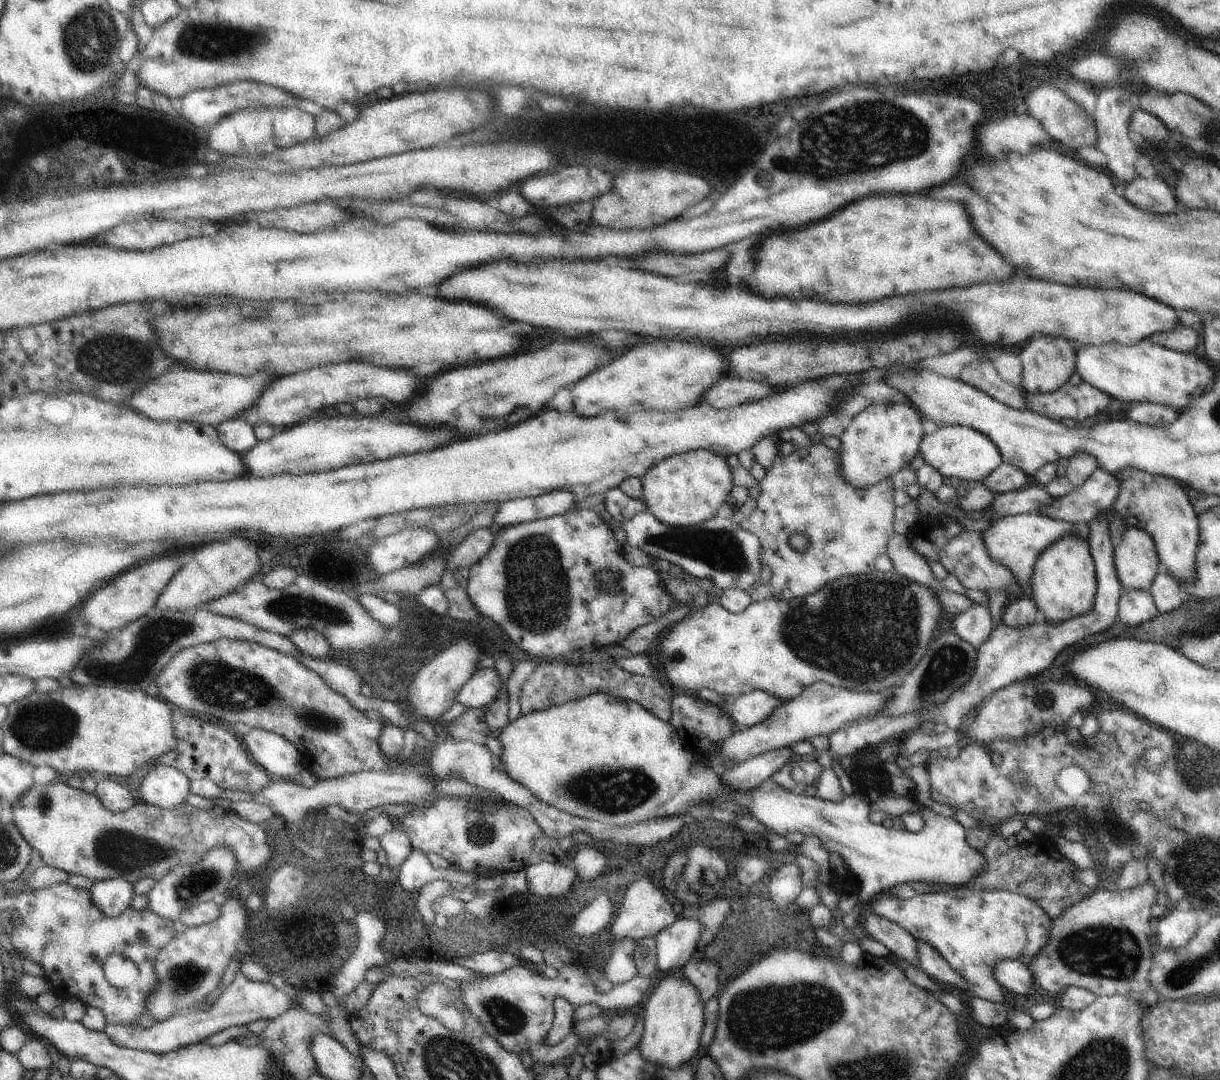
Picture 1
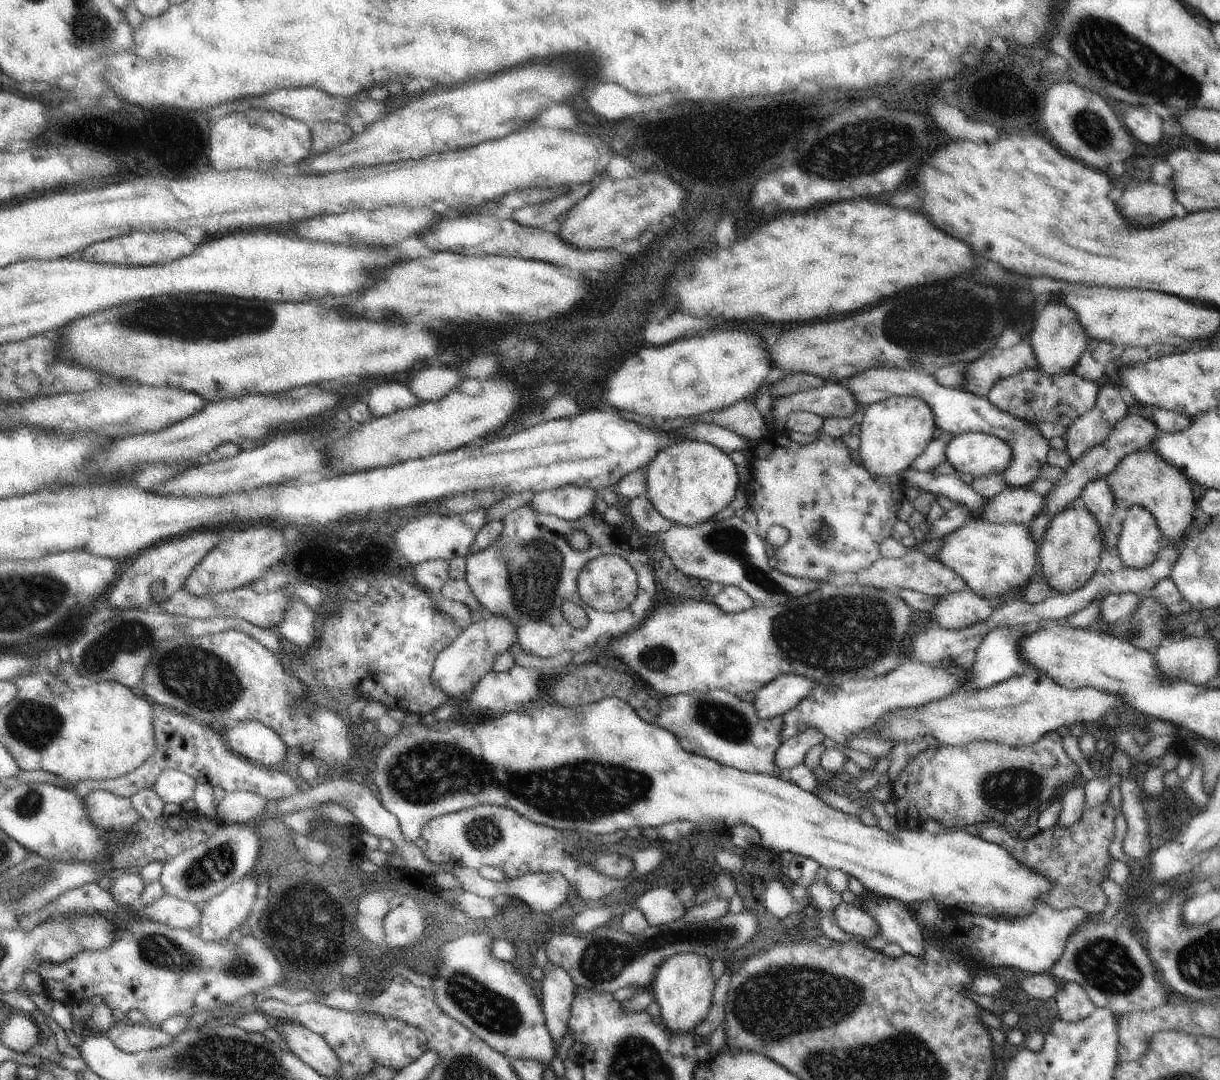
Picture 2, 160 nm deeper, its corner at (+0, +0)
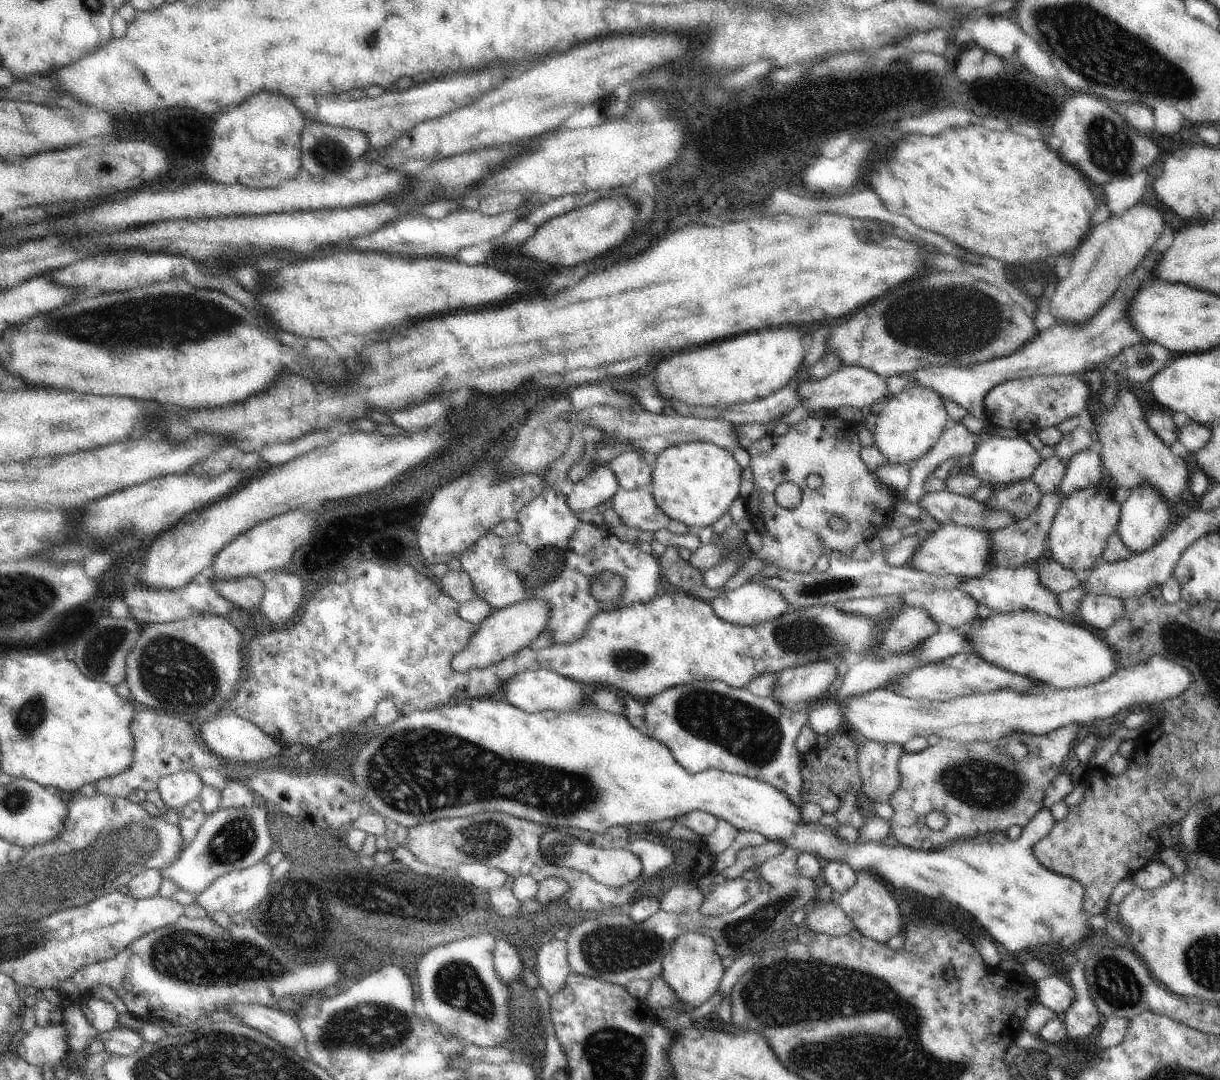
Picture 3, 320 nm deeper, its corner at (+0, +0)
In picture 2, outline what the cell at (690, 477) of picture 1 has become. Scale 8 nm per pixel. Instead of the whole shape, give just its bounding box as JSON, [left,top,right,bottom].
[644,440,740,527]

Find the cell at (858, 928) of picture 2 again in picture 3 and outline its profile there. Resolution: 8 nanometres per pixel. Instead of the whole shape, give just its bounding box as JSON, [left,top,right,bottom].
[804,900,855,937]

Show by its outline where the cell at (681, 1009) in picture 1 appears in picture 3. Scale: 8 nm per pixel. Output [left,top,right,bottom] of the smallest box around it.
[661,931,726,1008]

